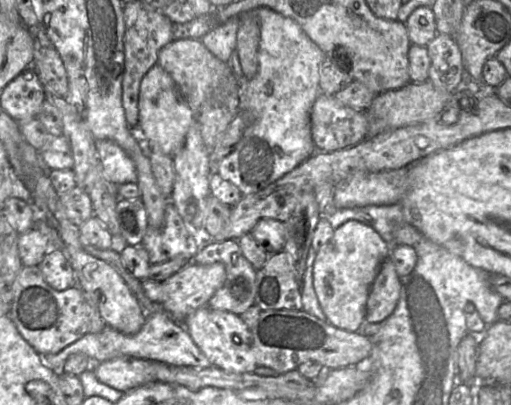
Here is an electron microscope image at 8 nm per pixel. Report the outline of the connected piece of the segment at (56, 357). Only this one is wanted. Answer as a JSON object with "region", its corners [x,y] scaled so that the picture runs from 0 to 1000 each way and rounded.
{"region":[[[325,770],[288,775],[286,793],[274,817],[262,827],[249,827],[207,802],[194,822],[168,822],[155,840],[127,857],[112,872],[80,877],[86,896],[108,916],[119,916],[125,894],[141,874],[160,872],[188,896],[229,881],[258,881],[309,891],[337,904],[370,904],[407,909],[413,901],[407,884],[380,847],[362,807],[352,802]]]}

